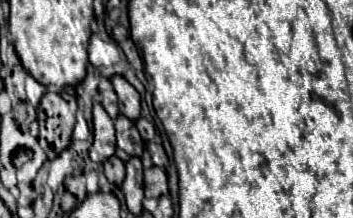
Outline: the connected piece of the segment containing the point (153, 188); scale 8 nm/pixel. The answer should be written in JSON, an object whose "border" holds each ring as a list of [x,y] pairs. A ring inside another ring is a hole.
{"border":[[[163,168],[145,170],[145,196],[161,198],[167,194],[167,176]]]}

